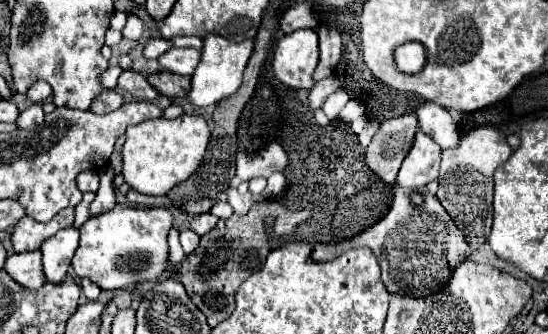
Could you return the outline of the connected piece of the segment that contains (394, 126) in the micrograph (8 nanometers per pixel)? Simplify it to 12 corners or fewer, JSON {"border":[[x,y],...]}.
{"border":[[413,113],[381,123],[365,161],[395,183],[413,145]]}

